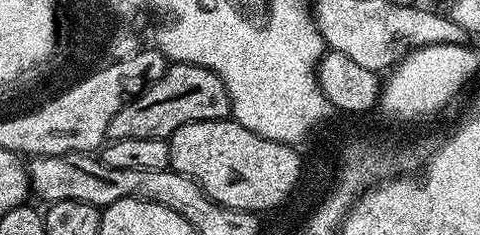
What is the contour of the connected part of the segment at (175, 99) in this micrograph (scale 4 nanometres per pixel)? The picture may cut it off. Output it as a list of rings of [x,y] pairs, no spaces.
[[[186,62],[170,65],[155,84],[146,86],[142,94],[130,98],[109,125],[108,137],[168,139],[188,122],[220,122],[231,114],[229,93],[223,80],[215,72]]]

